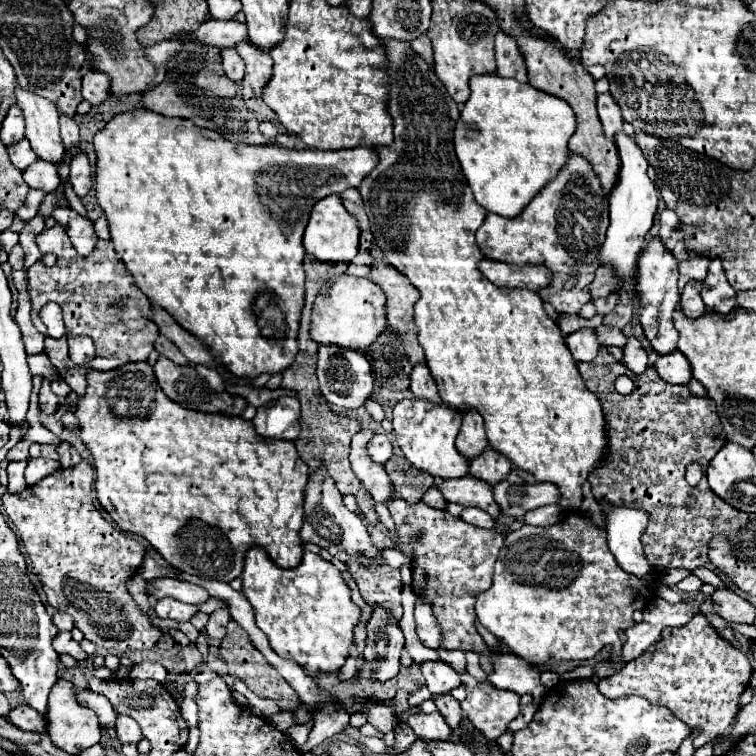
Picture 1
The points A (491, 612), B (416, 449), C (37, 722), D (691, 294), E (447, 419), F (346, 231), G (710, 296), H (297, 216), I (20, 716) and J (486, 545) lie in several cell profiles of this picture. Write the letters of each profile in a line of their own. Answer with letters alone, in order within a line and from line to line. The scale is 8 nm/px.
A
B E
C I
D
F
G
H
J

